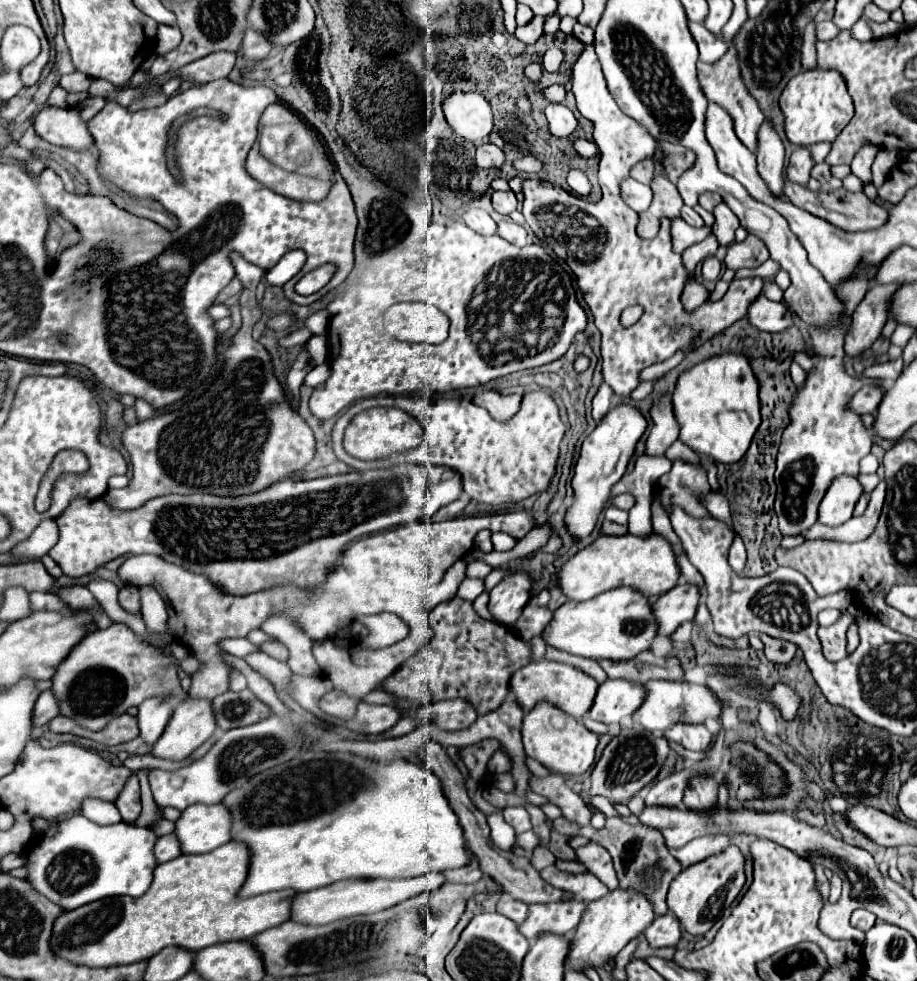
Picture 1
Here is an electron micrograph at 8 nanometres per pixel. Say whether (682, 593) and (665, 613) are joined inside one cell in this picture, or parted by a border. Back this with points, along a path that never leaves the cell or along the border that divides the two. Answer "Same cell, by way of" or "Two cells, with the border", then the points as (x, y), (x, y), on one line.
Same cell, by way of (672, 604)

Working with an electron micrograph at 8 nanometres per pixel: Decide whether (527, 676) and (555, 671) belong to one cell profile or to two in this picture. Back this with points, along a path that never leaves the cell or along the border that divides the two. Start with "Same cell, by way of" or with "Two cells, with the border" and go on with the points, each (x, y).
Same cell, by way of (540, 669)

